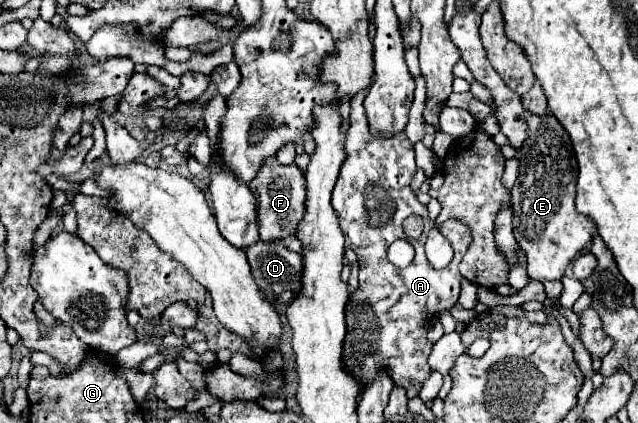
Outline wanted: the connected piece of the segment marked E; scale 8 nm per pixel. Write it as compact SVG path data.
M526 115L528 119L528 137L518 153L520 173L510 191L512 207L514 207L514 237L528 259L528 277L534 281L560 281L568 263L590 245L590 239L596 235L594 223L576 211L574 197L576 197L576 179L578 179L578 163L572 151L572 143L564 127L558 123L556 117L548 115L546 119L538 119L538 115Z

